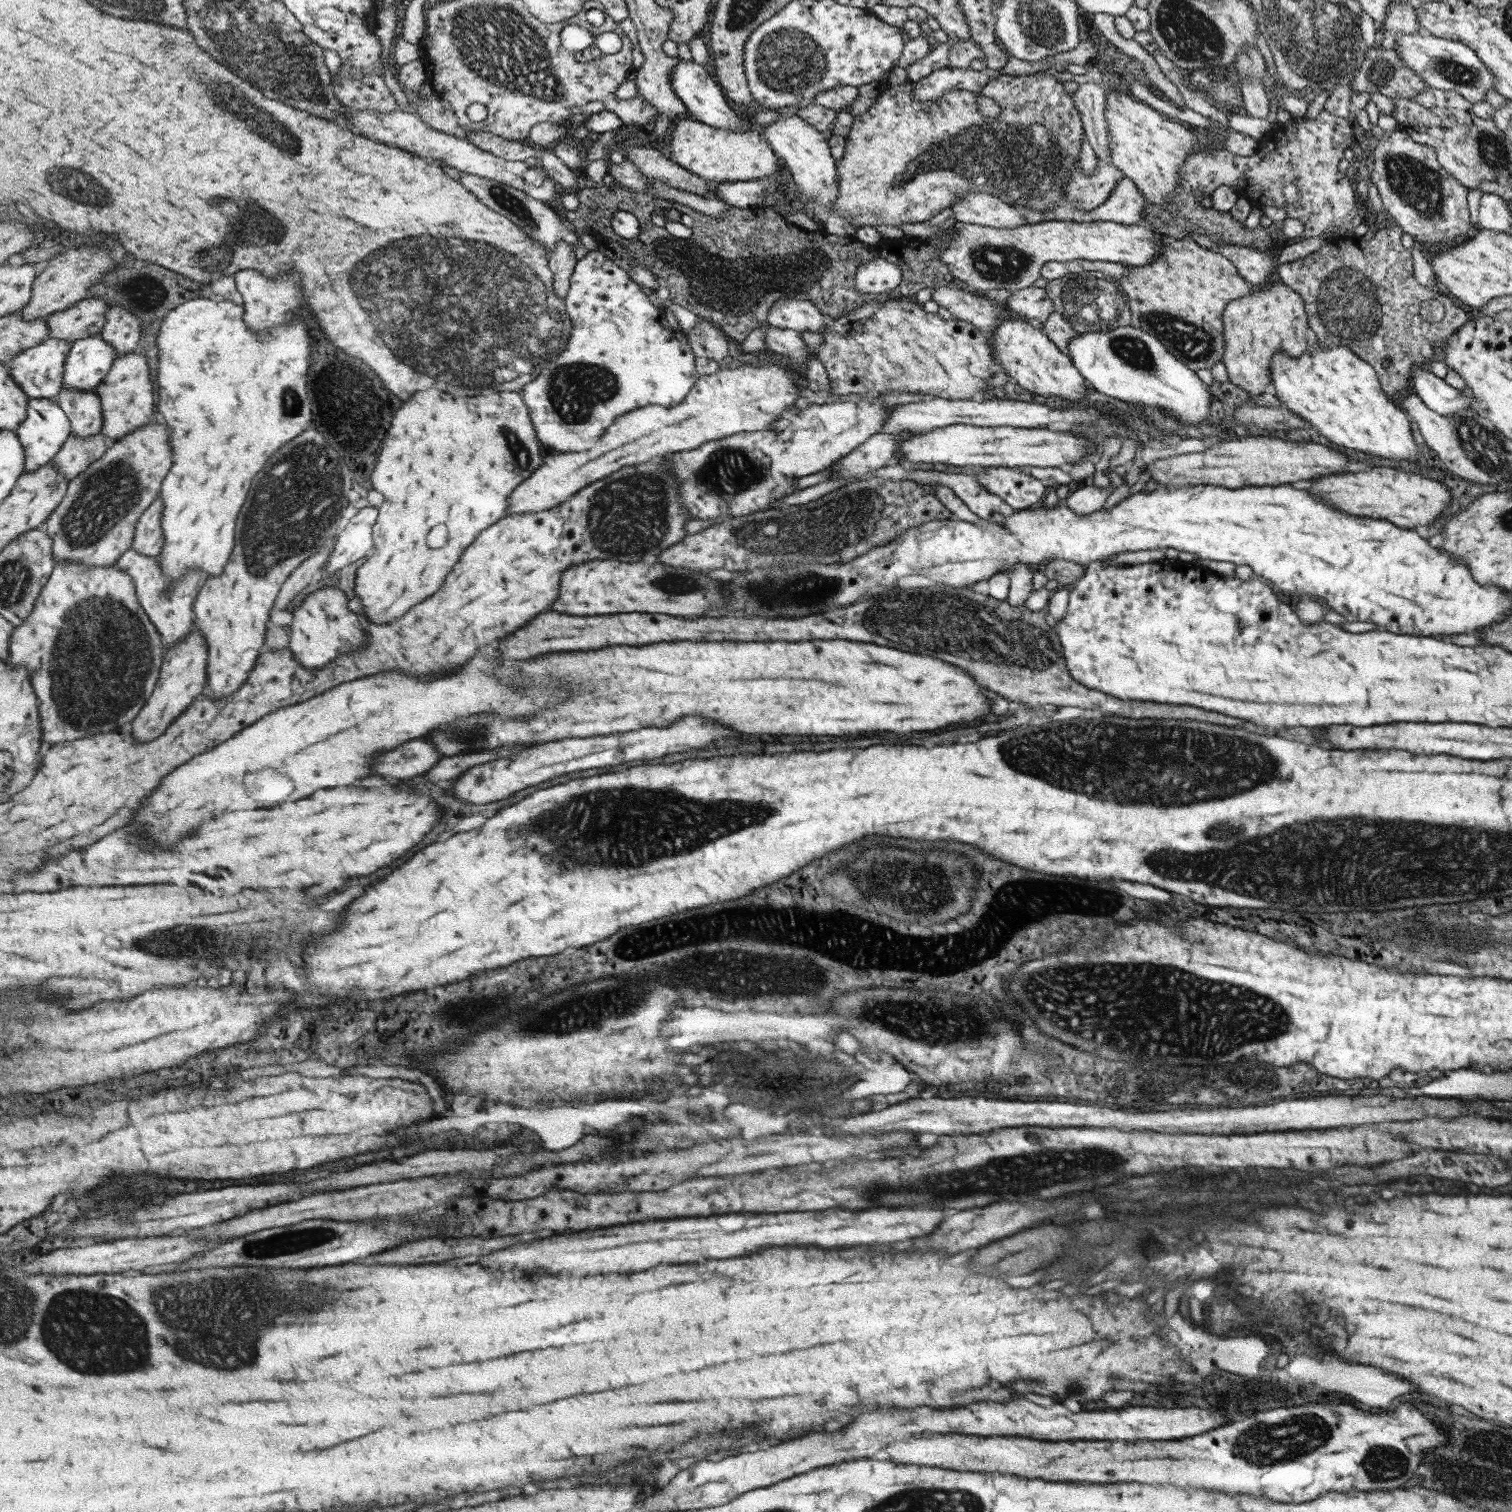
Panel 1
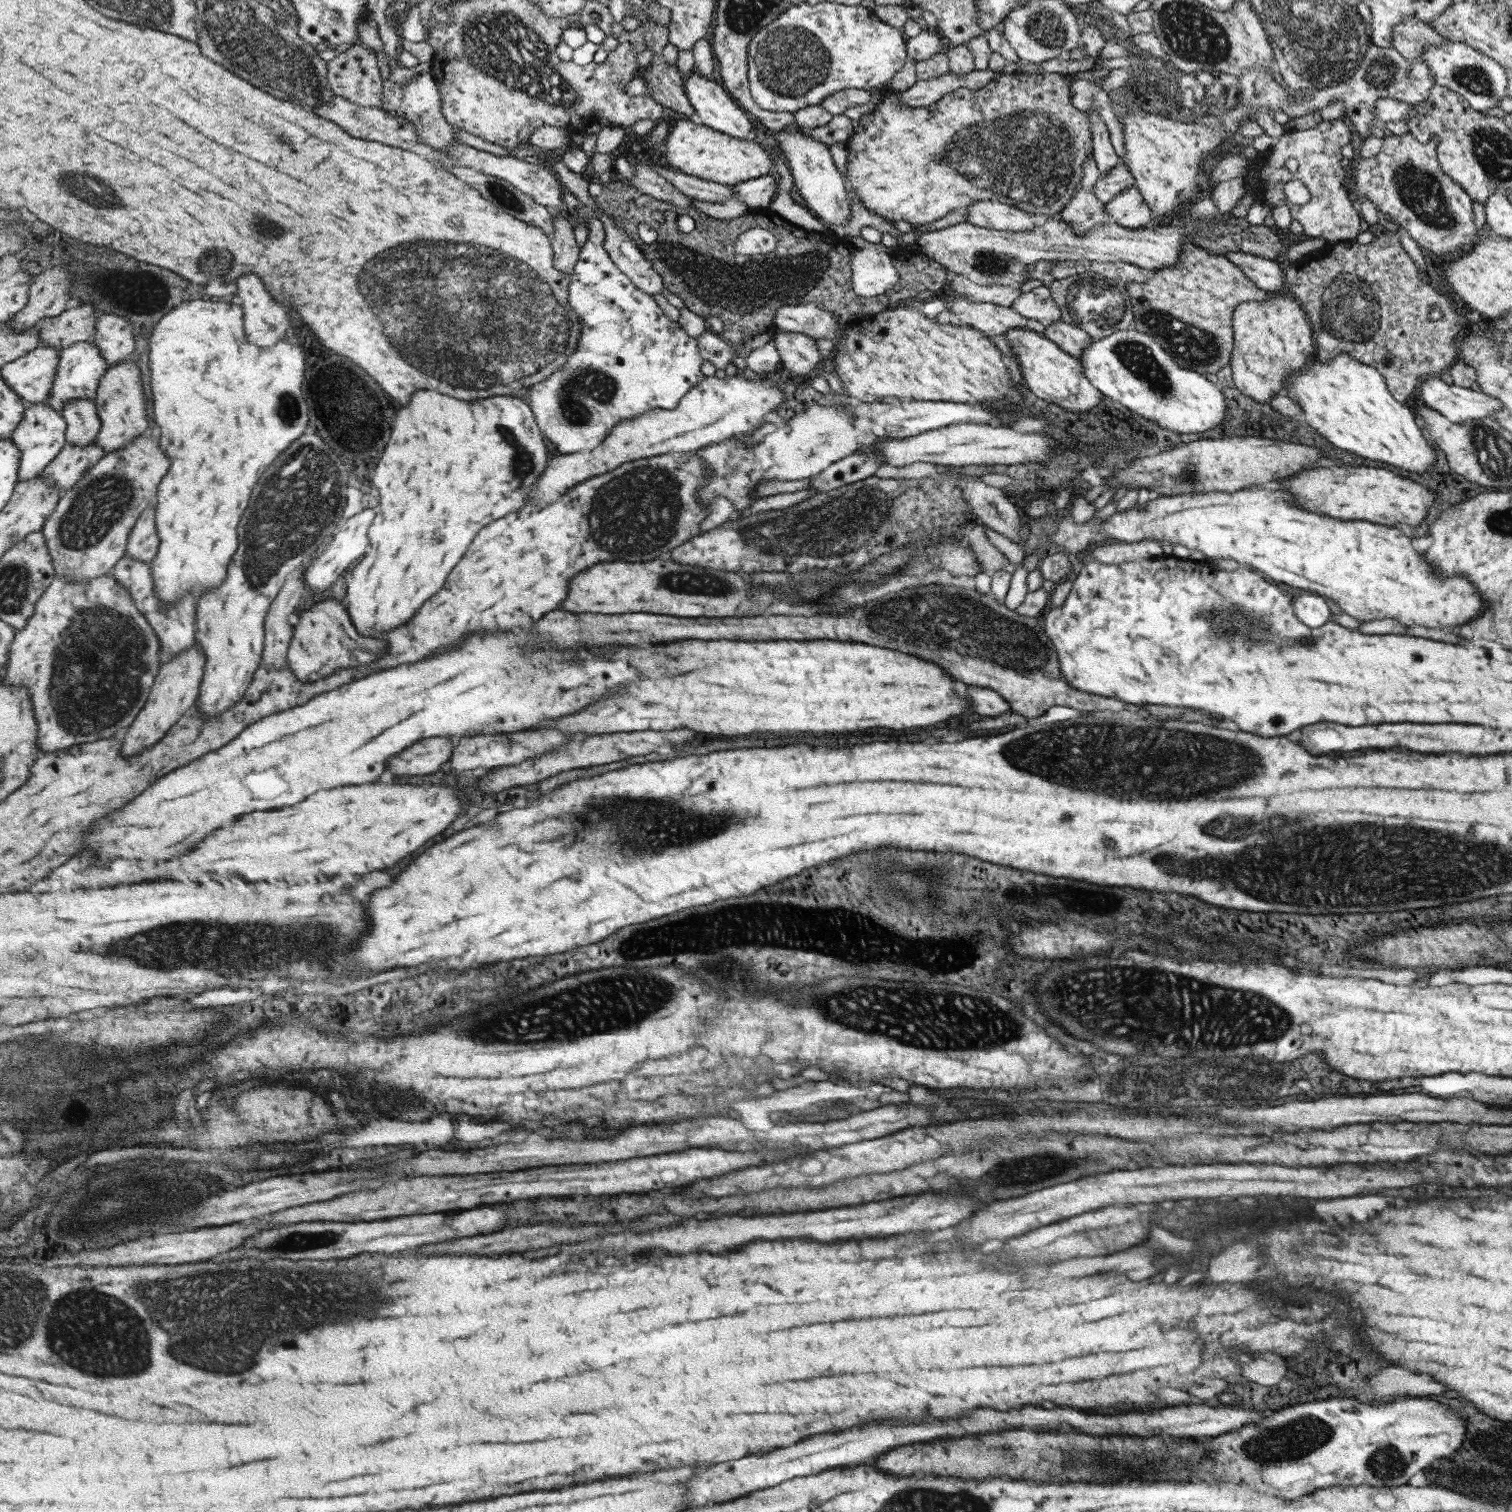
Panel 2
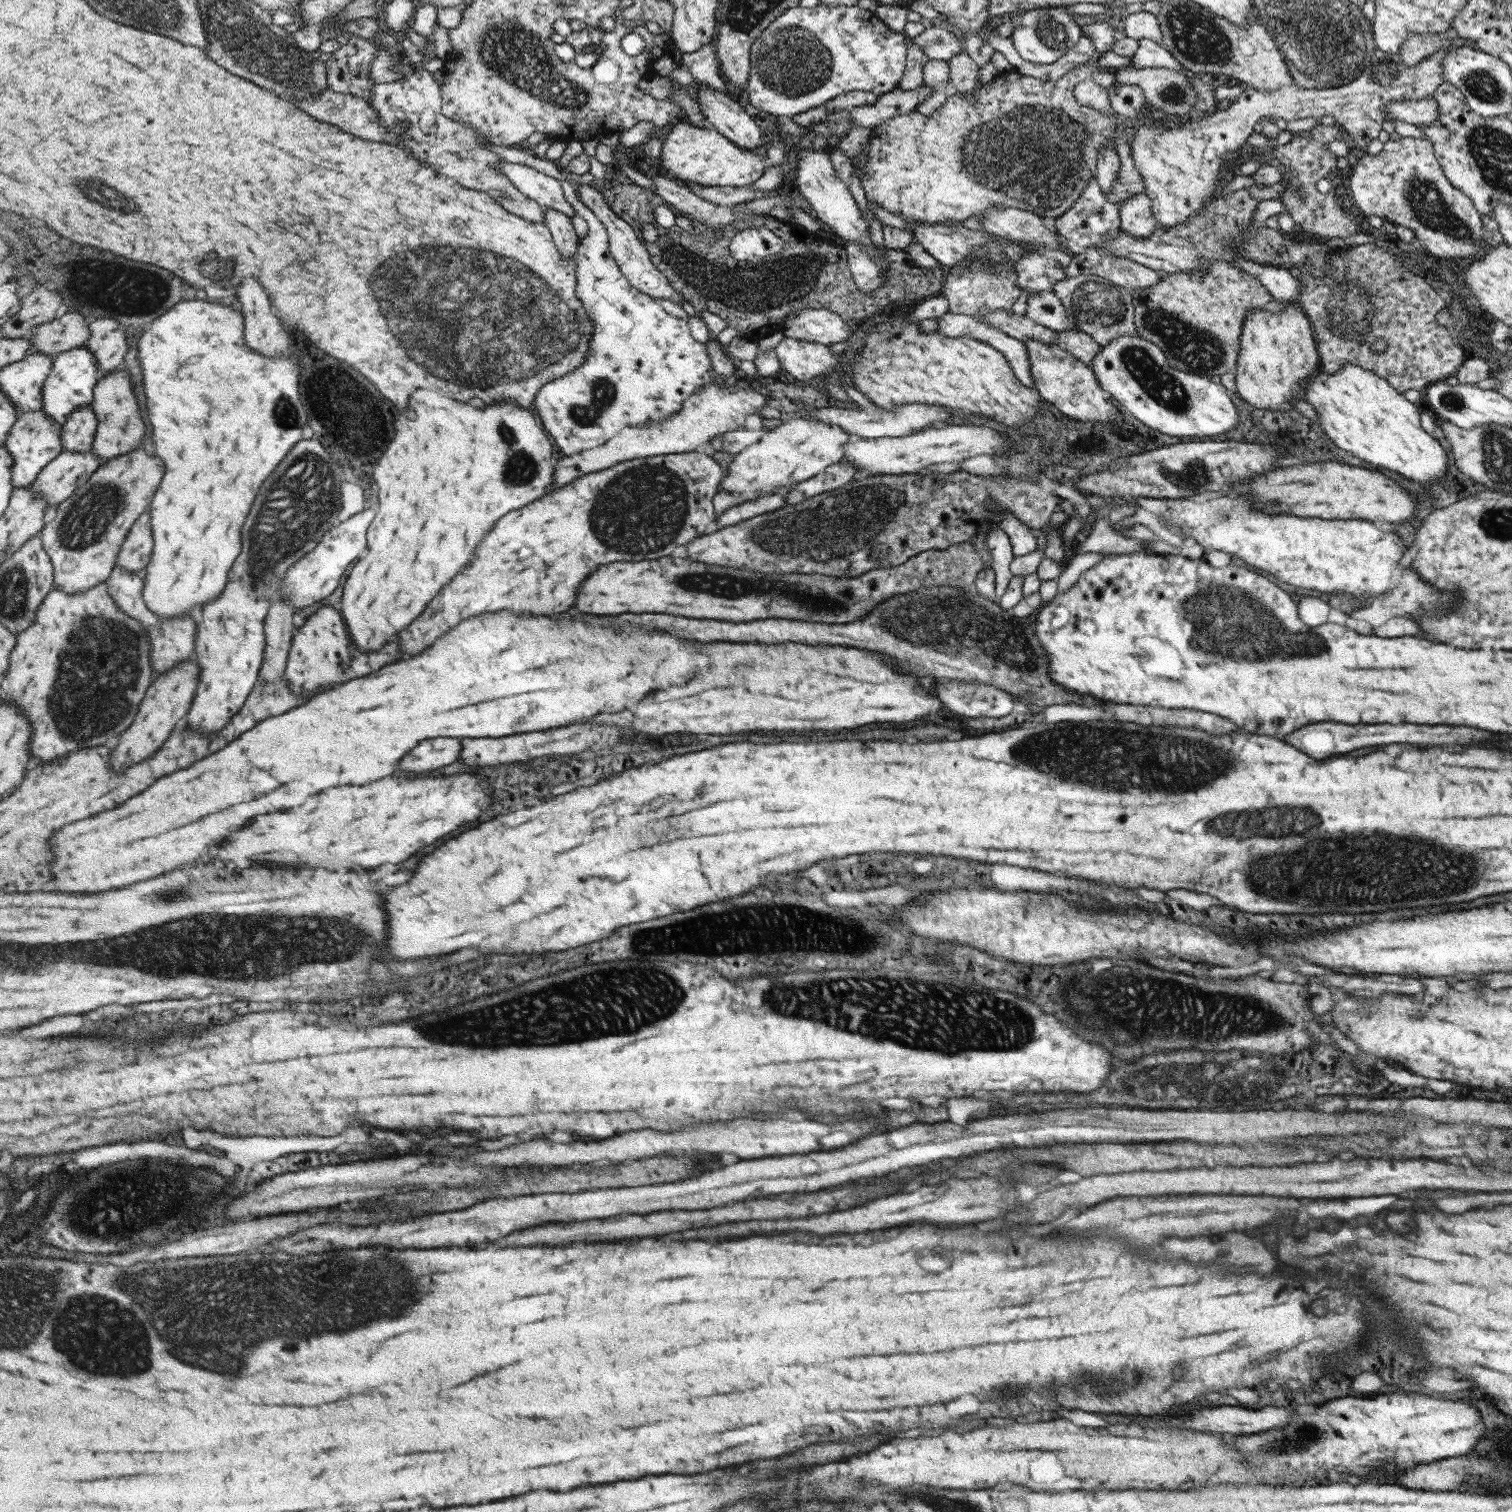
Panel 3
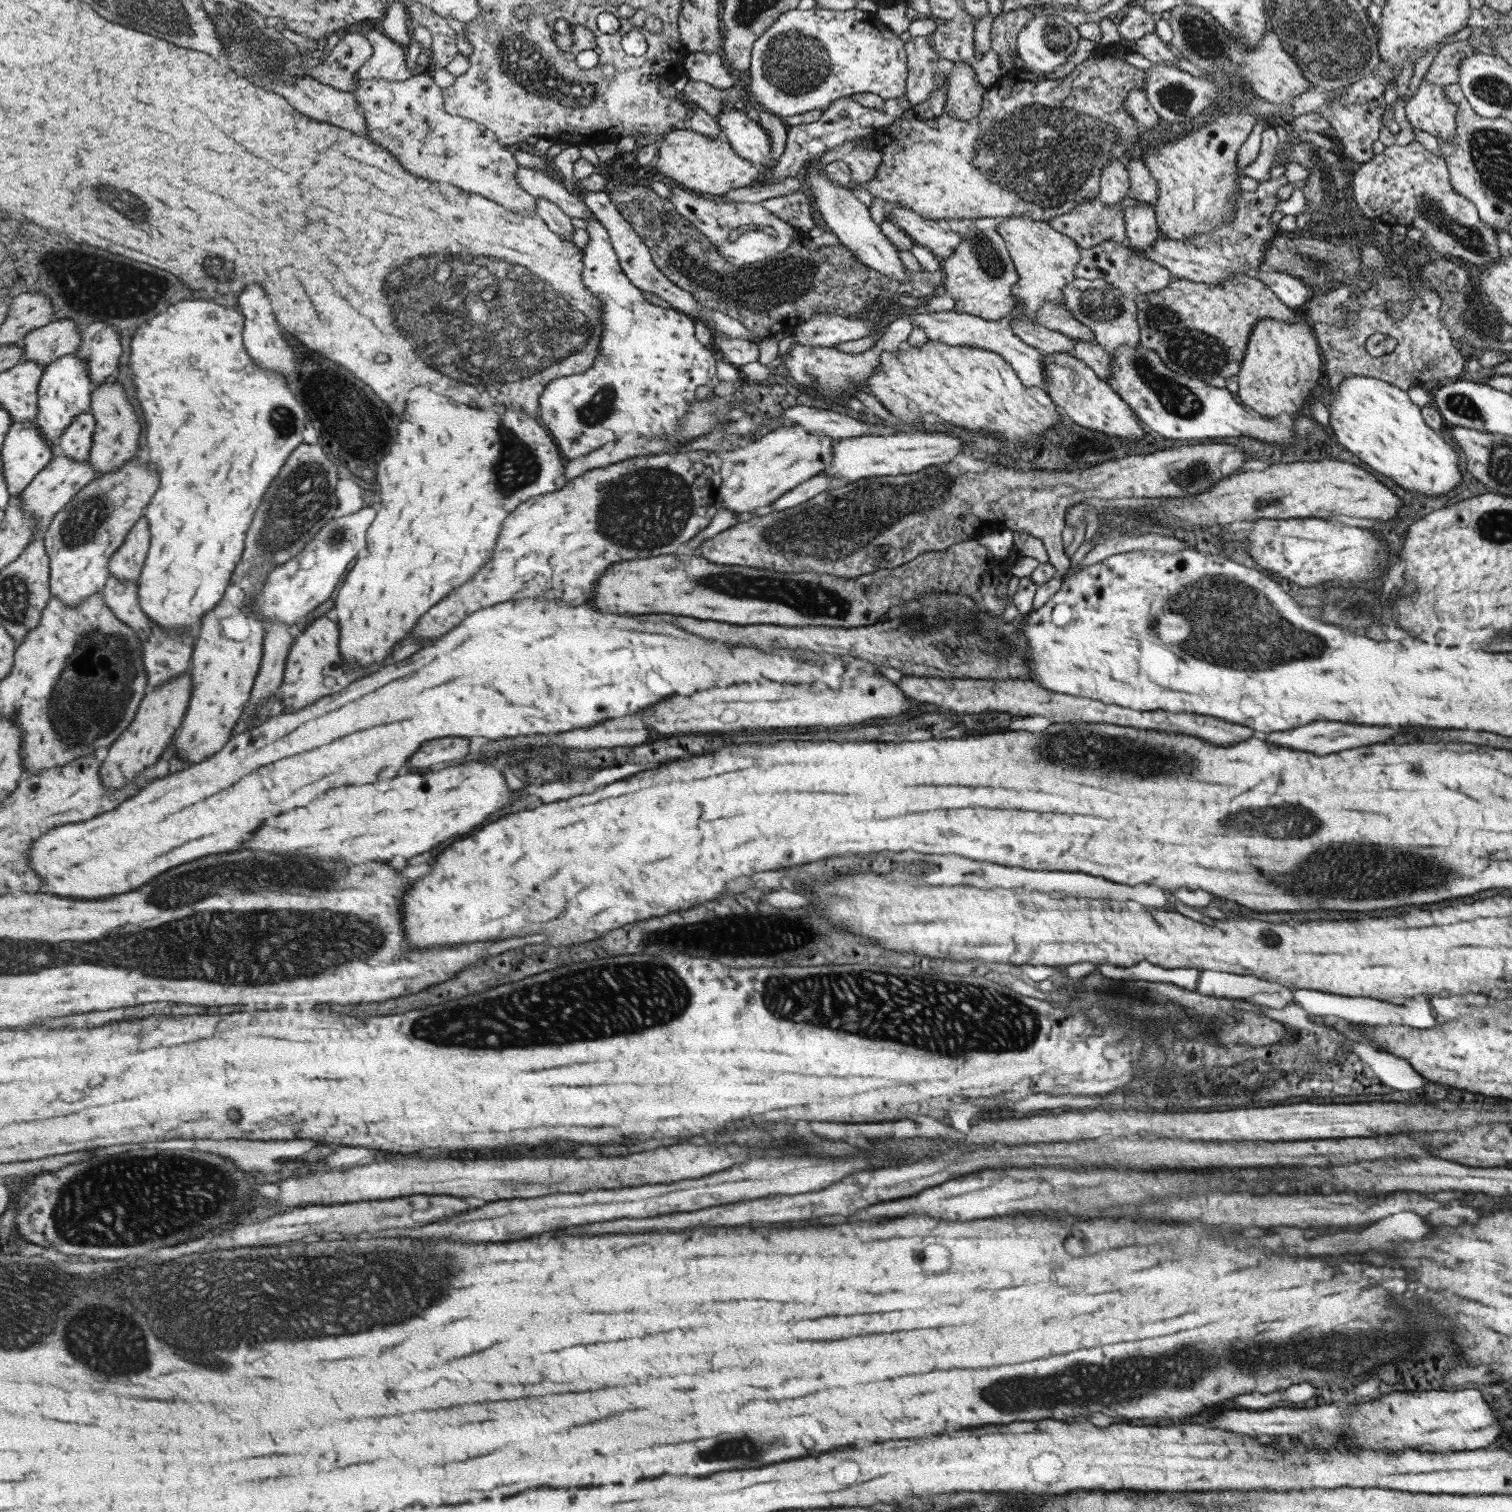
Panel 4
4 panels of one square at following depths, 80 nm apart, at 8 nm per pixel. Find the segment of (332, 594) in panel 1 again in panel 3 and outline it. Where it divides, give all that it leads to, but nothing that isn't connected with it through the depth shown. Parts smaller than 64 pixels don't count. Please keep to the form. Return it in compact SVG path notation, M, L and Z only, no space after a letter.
M322 606L317 609L317 612L308 616L302 627L297 628L289 655L289 668L287 668L285 676L285 680L294 694L303 694L309 700L315 694L325 691L325 686L329 690L333 690L339 684L345 684L353 678L371 674L397 660L397 656L399 656L397 642L389 642L379 652L365 654L363 650L359 650L355 646L355 642L351 640L349 628L343 618L340 609L334 606Z

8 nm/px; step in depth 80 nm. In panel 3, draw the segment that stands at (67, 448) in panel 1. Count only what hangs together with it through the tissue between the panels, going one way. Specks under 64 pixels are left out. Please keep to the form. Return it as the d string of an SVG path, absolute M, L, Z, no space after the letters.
M64 450L43 468L31 486L48 500L50 507L57 508L79 487L87 484L101 465L100 456L93 450L84 453Z

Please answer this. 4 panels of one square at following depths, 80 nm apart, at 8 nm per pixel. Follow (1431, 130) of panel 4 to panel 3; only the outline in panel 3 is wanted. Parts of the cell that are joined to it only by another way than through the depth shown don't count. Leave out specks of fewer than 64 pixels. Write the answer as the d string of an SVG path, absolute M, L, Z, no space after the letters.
M1432 94L1419 100L1411 100L1405 104L1392 104L1382 110L1382 122L1388 114L1392 120L1401 120L1415 126L1431 124L1437 116L1437 105Z

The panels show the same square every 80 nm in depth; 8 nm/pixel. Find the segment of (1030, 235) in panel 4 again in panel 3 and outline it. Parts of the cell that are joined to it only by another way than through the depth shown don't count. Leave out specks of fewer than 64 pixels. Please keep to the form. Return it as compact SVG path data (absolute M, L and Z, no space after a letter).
M989 207L988 211L977 217L988 234L1007 239L1012 243L1019 243L1022 246L1024 254L1014 264L1016 286L1019 290L1026 290L1028 295L1041 291L1052 292L1052 286L1067 277L1064 274L1064 268L1066 264L1069 264L1074 253L1069 248L1062 248L1058 242L1058 236L1043 227L1041 218L1037 215L1016 208Z

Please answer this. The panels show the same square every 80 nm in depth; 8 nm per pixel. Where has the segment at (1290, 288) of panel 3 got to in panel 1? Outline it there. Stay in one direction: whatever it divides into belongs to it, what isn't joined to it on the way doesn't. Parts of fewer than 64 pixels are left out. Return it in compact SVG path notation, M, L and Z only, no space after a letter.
M1219 243L1217 252L1229 260L1237 274L1254 288L1266 285L1275 278L1276 263L1273 255L1229 243Z

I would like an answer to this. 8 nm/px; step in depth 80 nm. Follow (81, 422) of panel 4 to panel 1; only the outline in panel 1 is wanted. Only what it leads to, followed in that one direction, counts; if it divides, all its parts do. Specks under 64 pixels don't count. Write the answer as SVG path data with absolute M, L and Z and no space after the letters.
M63 387L57 398L61 409L72 421L72 434L87 438L99 434L104 427L103 406L97 390L80 391Z

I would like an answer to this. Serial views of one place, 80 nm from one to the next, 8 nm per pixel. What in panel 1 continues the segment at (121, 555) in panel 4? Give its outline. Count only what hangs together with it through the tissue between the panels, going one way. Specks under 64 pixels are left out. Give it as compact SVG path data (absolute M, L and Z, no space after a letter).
M157 500L141 516L140 522L137 523L136 540L132 546L137 552L156 557L159 557L162 553L166 543L164 530L162 529L164 510L163 500Z

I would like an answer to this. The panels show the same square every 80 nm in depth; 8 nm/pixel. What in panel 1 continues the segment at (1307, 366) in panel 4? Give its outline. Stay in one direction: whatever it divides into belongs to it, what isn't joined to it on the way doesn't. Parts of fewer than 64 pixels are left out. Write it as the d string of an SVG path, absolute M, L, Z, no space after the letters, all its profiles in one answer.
M1277 276L1266 285L1255 287L1252 293L1229 300L1223 307L1223 356L1228 380L1249 394L1259 396L1271 388L1269 362L1275 352L1283 352L1287 358L1299 358L1307 350L1305 333L1307 321L1302 298L1293 292Z

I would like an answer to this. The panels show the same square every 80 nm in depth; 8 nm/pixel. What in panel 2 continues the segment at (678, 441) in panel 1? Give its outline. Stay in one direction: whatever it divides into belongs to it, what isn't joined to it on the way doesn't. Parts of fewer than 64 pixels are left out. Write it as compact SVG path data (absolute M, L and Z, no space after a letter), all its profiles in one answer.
M739 372L733 376L717 374L705 377L691 388L673 410L657 409L617 423L609 440L604 439L592 451L579 451L553 457L547 471L527 490L528 504L553 504L581 482L591 480L619 468L625 462L673 453L697 452L698 448L719 443L734 435L757 429L763 416L773 412L783 403L783 392L774 386L768 375Z

